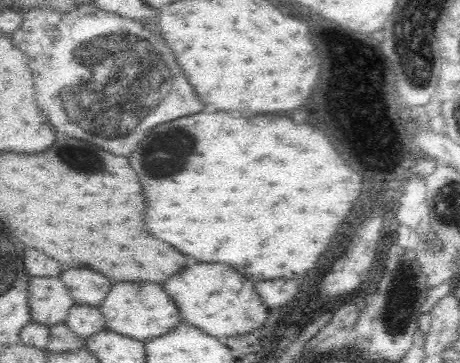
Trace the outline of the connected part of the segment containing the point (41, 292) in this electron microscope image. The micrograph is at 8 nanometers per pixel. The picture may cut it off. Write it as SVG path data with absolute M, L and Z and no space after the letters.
M30 277L27 285L31 321L48 327L64 324L65 315L75 302L63 282L56 277Z

